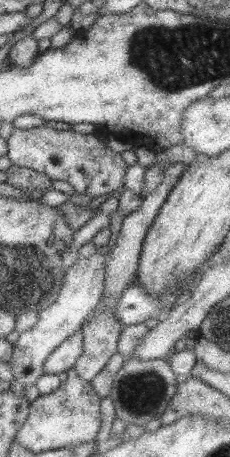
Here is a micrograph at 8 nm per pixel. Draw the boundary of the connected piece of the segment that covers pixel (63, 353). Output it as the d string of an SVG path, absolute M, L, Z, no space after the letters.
M81 331L66 338L45 360L45 375L59 375L74 368L79 356L83 352Z

